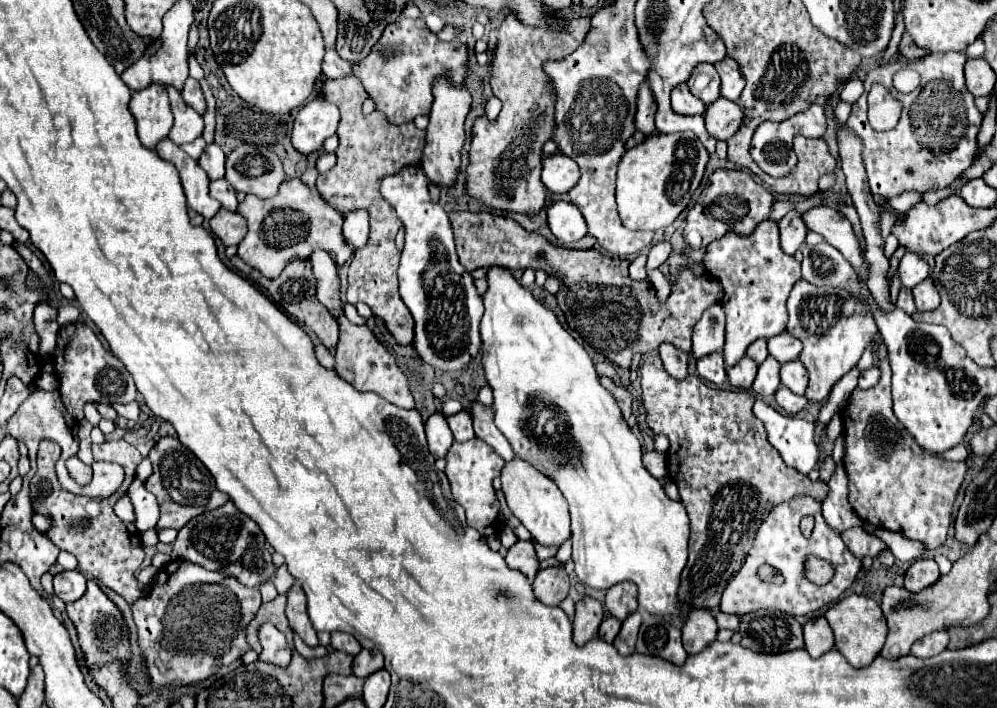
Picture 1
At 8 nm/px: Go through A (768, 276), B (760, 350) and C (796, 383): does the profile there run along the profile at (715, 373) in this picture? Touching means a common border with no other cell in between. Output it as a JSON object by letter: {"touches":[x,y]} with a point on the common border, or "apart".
{"A":{"touches":[724,360]},"B":"apart","C":"apart"}

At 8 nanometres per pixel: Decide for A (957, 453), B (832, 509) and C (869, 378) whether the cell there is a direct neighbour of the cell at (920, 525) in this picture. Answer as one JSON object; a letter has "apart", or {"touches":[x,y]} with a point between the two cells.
{"A":{"touches":[949,460]},"B":{"touches":[847,496]},"C":{"touches":[875,384]}}

